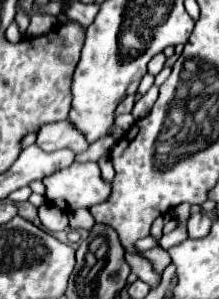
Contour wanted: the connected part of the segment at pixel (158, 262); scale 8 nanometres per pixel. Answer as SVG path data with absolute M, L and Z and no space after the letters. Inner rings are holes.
M154 247L152 251L144 251L142 255L144 255L144 257L148 257L148 259L152 261L154 269L156 269L158 273L162 273L162 271L164 271L164 267L170 263L170 257L168 257L168 253L166 253L162 247Z

